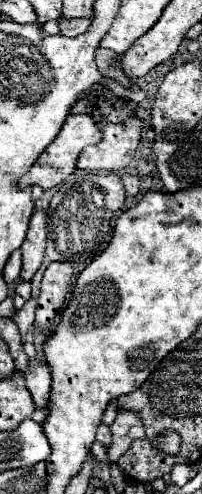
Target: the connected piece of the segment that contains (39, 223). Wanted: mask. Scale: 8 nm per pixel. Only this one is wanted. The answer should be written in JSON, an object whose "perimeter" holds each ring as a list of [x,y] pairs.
{"perimeter":[[[36,211],[30,219],[30,227],[26,233],[26,239],[20,247],[22,251],[22,281],[32,281],[34,273],[40,269],[42,259],[44,259],[44,251],[46,251],[46,213],[44,211]]]}

